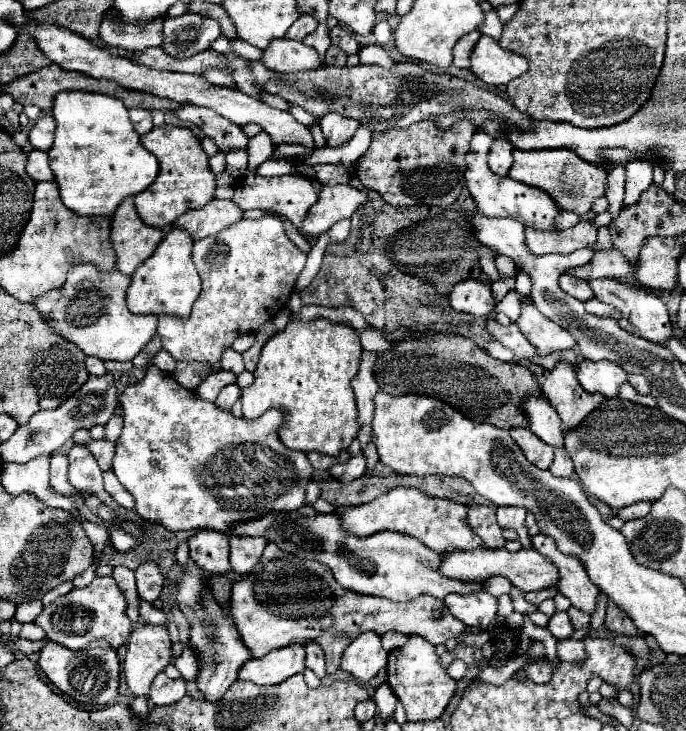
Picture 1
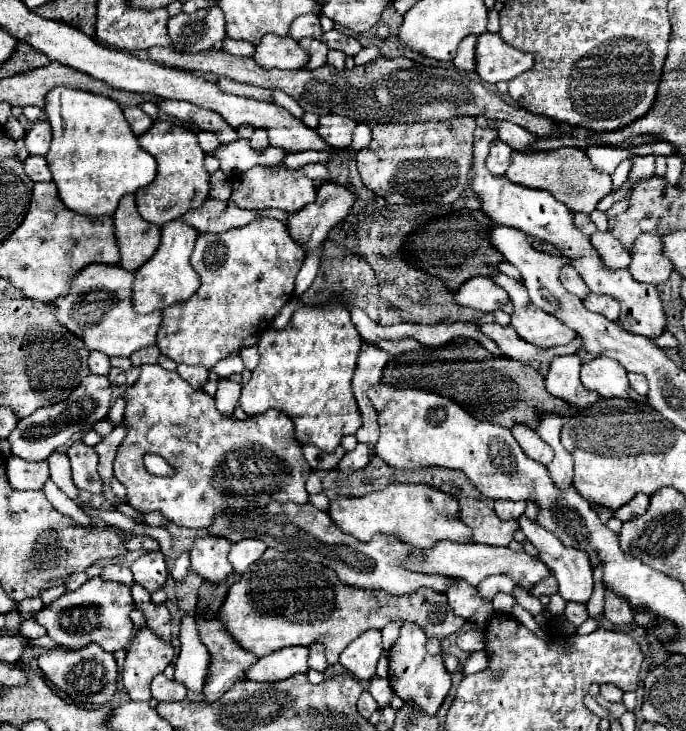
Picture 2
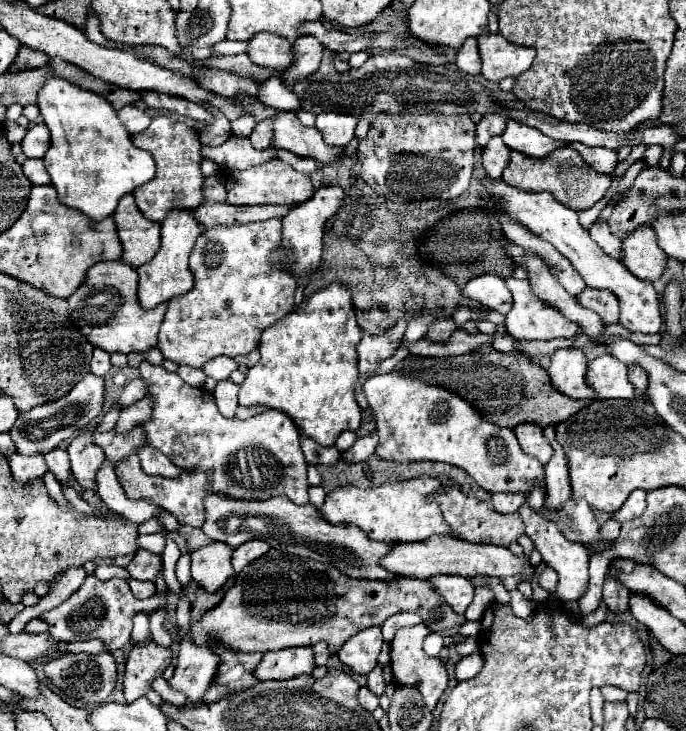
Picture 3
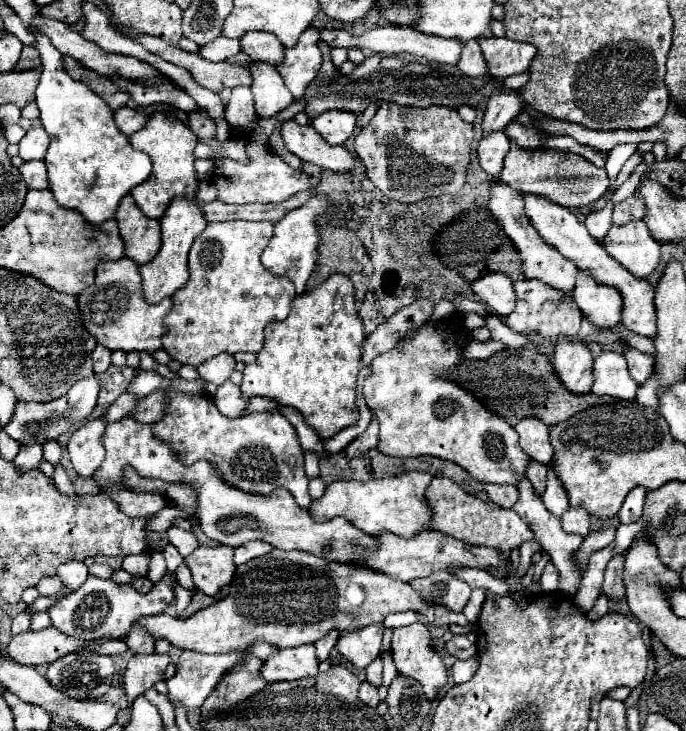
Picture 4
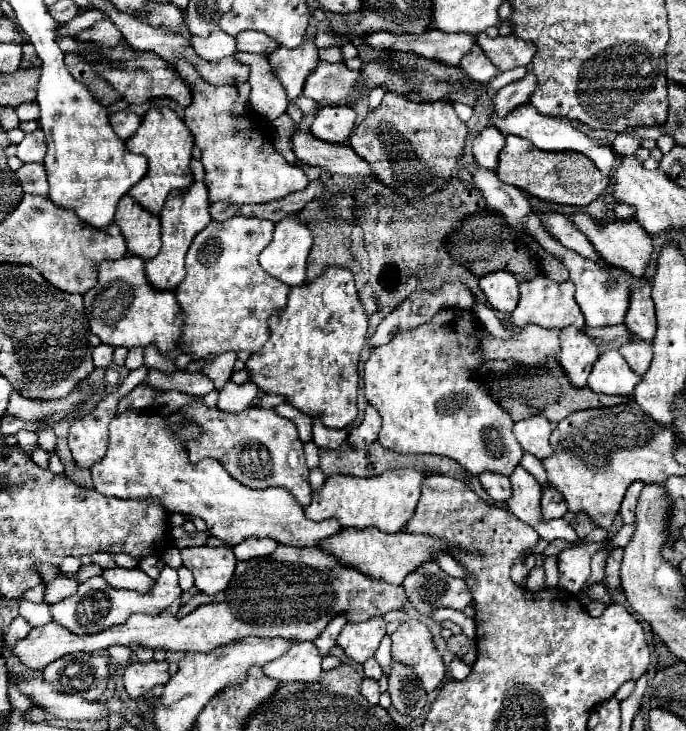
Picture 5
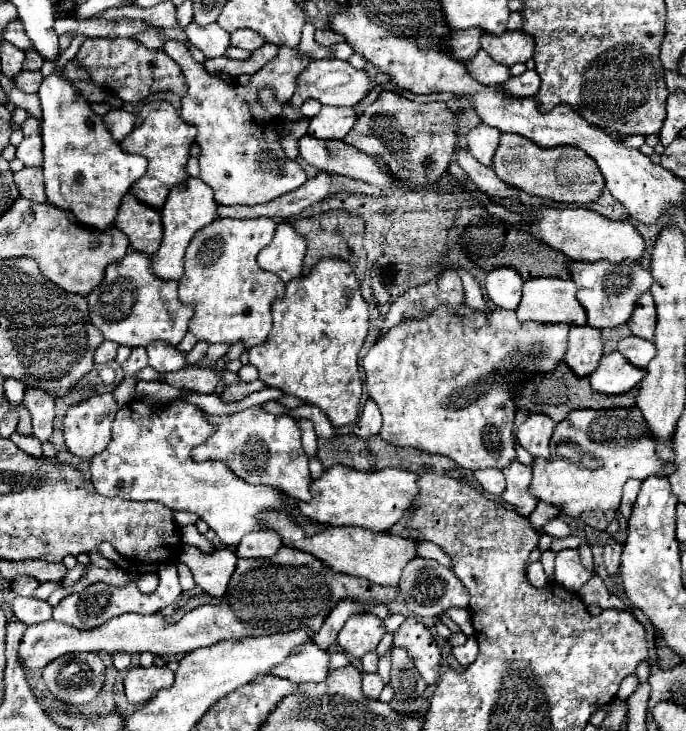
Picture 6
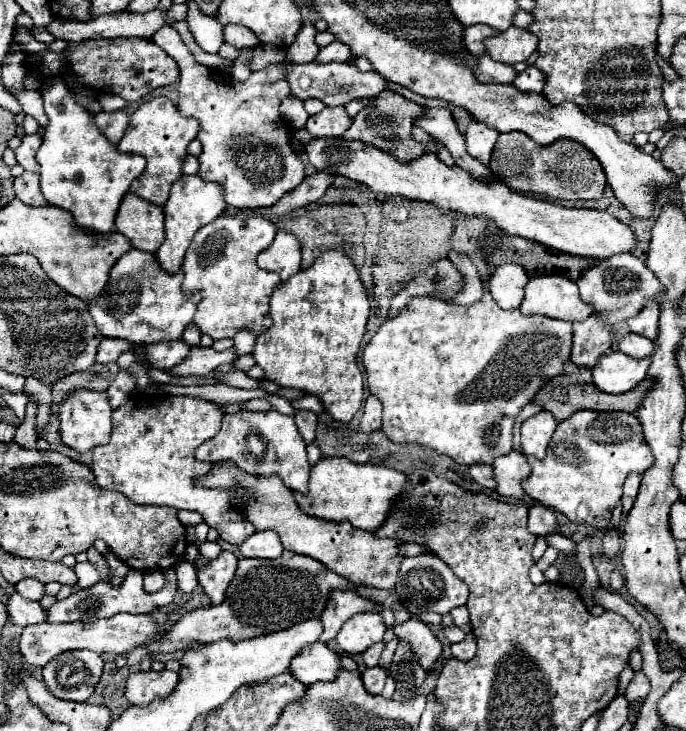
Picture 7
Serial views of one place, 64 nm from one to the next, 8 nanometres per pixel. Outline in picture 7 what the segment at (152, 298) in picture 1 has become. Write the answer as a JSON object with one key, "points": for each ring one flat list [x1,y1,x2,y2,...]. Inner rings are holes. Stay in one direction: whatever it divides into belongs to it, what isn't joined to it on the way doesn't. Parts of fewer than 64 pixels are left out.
{"points":[[182,176,170,188,170,198,164,204,164,218,166,218,166,240,162,242,160,250,154,254,160,262,164,272,180,272,184,254,192,242,192,236,198,228,210,224,226,210,226,202,222,198,222,186,214,182,204,182,200,176]]}

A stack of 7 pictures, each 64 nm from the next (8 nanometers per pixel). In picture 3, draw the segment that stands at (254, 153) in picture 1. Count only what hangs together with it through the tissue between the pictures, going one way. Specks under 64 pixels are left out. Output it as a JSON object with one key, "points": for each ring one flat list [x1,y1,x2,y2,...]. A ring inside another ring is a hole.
{"points":[[266,120,266,122,258,122,254,132,250,134,250,142,254,148,262,150,262,148,268,148,270,142,272,142,272,122]]}

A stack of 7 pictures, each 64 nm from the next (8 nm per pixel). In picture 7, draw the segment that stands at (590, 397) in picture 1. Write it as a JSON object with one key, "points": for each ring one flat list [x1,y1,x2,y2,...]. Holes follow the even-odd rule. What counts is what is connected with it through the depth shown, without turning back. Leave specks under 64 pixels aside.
{"points":[[596,314,584,322,574,322,574,342,570,362,580,368,594,368,598,358,608,352,612,344,610,326,606,326]]}

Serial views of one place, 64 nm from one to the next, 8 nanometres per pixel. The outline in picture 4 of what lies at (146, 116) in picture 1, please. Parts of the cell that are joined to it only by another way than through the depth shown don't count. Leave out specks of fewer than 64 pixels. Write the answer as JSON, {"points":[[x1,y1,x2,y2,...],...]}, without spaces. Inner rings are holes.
{"points":[[124,106,124,108,120,108,120,110,114,112,114,120,116,120,120,132,124,132,126,136,130,136,130,134,138,132,146,124,148,118,140,110]]}

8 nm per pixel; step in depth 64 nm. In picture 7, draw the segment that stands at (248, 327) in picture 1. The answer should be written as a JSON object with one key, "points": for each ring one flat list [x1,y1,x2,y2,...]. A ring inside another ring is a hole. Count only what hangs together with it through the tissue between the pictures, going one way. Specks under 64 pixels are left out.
{"points":[[218,216,194,234,184,256,182,292,184,296,192,296,194,292,202,294,194,316,194,326,202,334,208,334,212,340,220,340,234,338,240,330,250,330,256,336,270,328,268,302,282,278,274,272,260,270,256,266,256,256,272,244,274,234,274,222,262,216]]}

